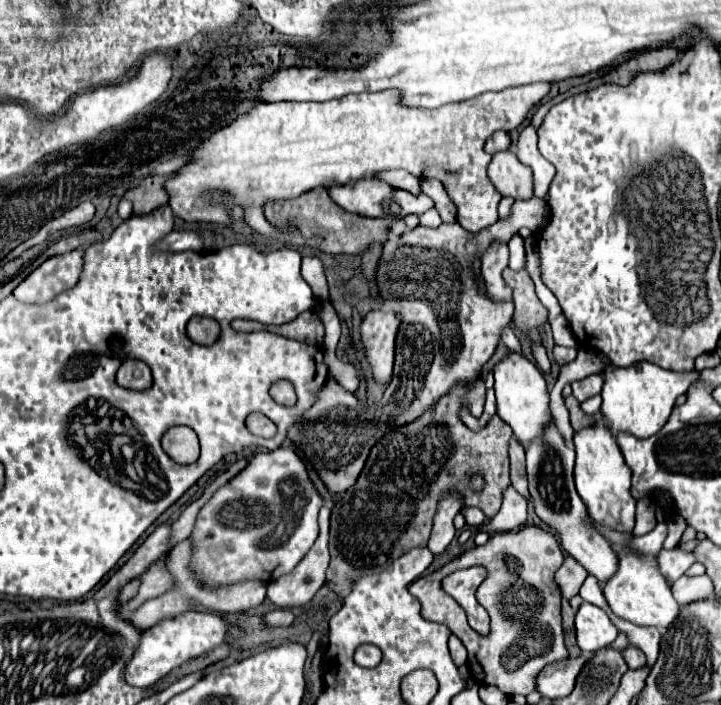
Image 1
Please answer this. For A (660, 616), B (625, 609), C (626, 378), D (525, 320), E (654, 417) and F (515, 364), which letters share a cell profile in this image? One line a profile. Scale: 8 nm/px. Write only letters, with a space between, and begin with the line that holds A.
A B
C E
D
F

